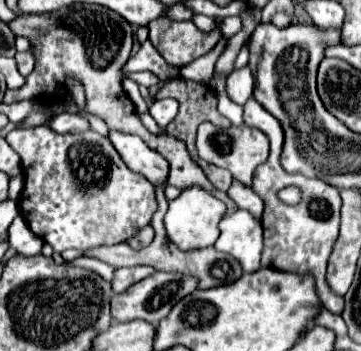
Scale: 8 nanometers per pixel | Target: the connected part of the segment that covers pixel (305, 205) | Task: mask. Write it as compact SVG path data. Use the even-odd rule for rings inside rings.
M254 98L244 104L244 124L262 130L270 140L270 156L266 164L258 166L254 174L254 192L264 200L264 214L262 214L262 228L264 228L264 252L262 252L262 266L294 272L294 274L310 274L316 280L316 294L320 302L334 314L342 312L344 298L336 296L328 290L326 284L326 266L334 247L334 240L338 240L340 228L340 190L326 184L320 178L306 178L300 174L288 174L280 166L280 152L284 144L282 126L276 118L262 108ZM284 186L298 186L302 190L302 200L296 206L288 206L278 200L276 192Z

